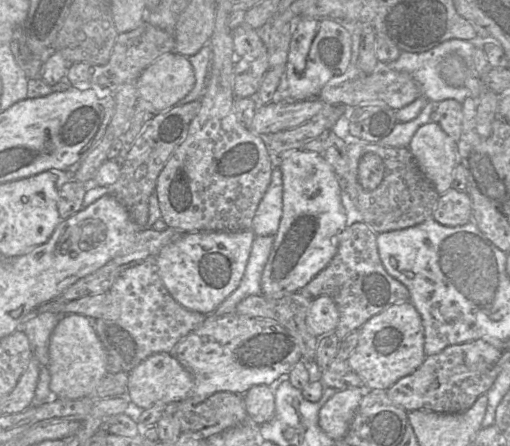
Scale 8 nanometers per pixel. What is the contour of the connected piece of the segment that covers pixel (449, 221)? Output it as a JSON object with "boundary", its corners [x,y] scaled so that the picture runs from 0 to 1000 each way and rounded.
{"boundary":[[[882,424],[863,437],[847,489],[880,509],[912,504],[925,496],[925,448],[918,433]]]}

